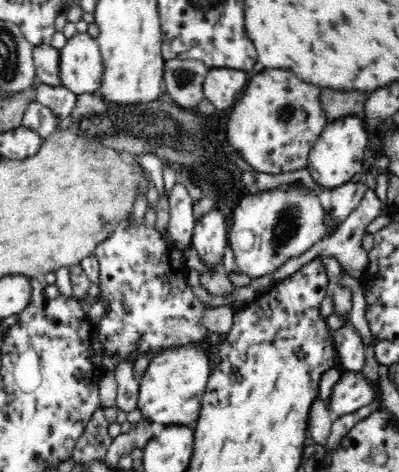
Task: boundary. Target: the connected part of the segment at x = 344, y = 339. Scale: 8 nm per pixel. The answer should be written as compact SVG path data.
M351 324L340 327L334 332L333 337L336 356L342 366L342 372L361 372L366 362L366 353L354 327Z

